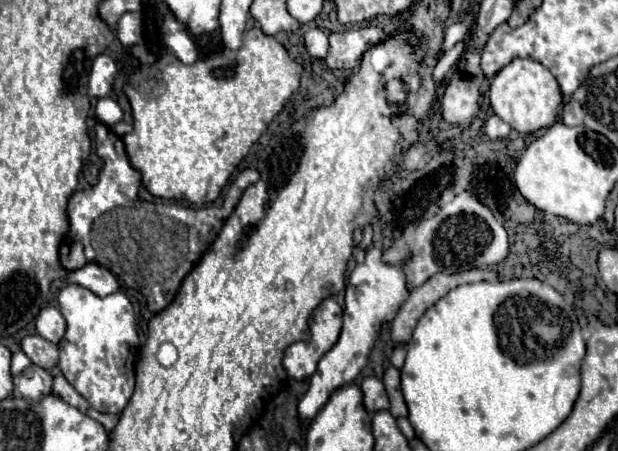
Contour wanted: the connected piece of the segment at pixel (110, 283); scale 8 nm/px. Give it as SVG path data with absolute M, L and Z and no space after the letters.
M88 263L82 269L70 271L66 275L66 281L68 283L78 283L78 285L94 291L100 297L118 291L118 279L114 277L114 273L108 271L102 265L96 265L96 263Z

